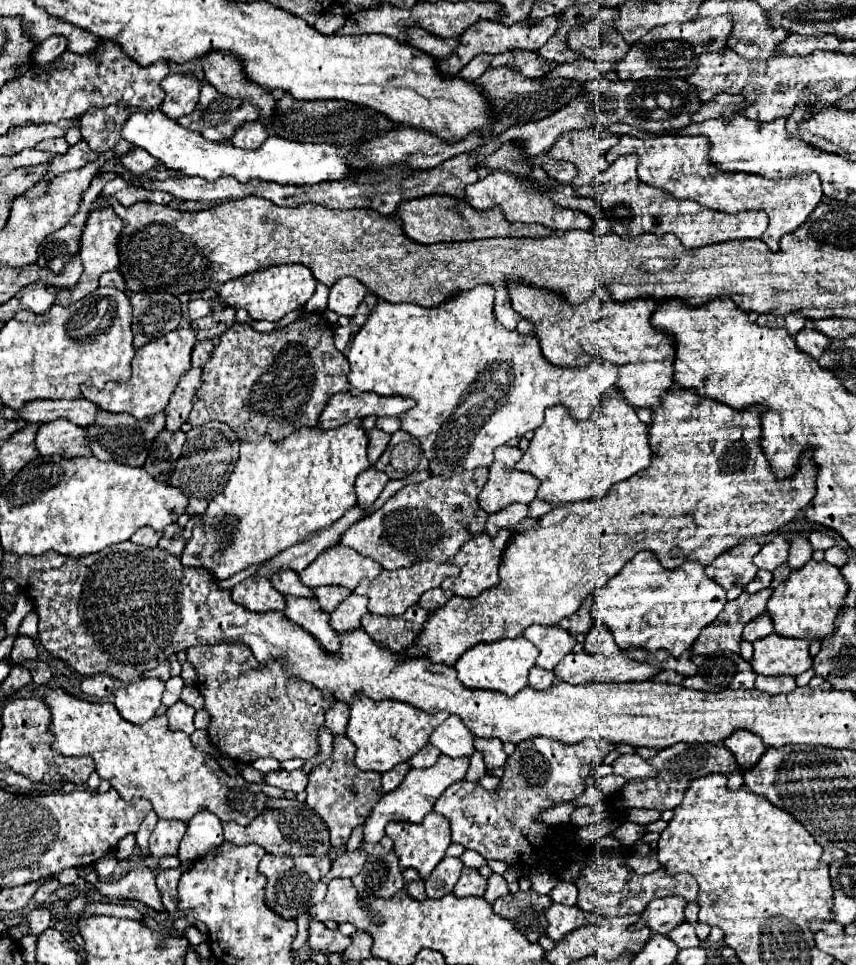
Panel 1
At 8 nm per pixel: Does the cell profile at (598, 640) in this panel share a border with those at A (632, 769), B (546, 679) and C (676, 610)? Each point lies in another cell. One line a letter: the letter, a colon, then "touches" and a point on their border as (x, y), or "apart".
A: apart
B: apart
C: touches (610, 632)

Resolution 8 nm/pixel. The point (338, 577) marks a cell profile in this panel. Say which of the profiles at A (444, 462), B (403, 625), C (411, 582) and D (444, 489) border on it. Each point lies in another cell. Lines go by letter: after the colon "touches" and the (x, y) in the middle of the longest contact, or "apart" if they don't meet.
A: apart
B: apart
C: touches (367, 579)
D: touches (361, 554)

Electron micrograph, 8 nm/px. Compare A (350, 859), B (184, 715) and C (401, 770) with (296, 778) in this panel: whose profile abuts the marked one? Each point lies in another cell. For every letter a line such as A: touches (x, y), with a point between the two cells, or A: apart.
A: apart
B: apart
C: apart

